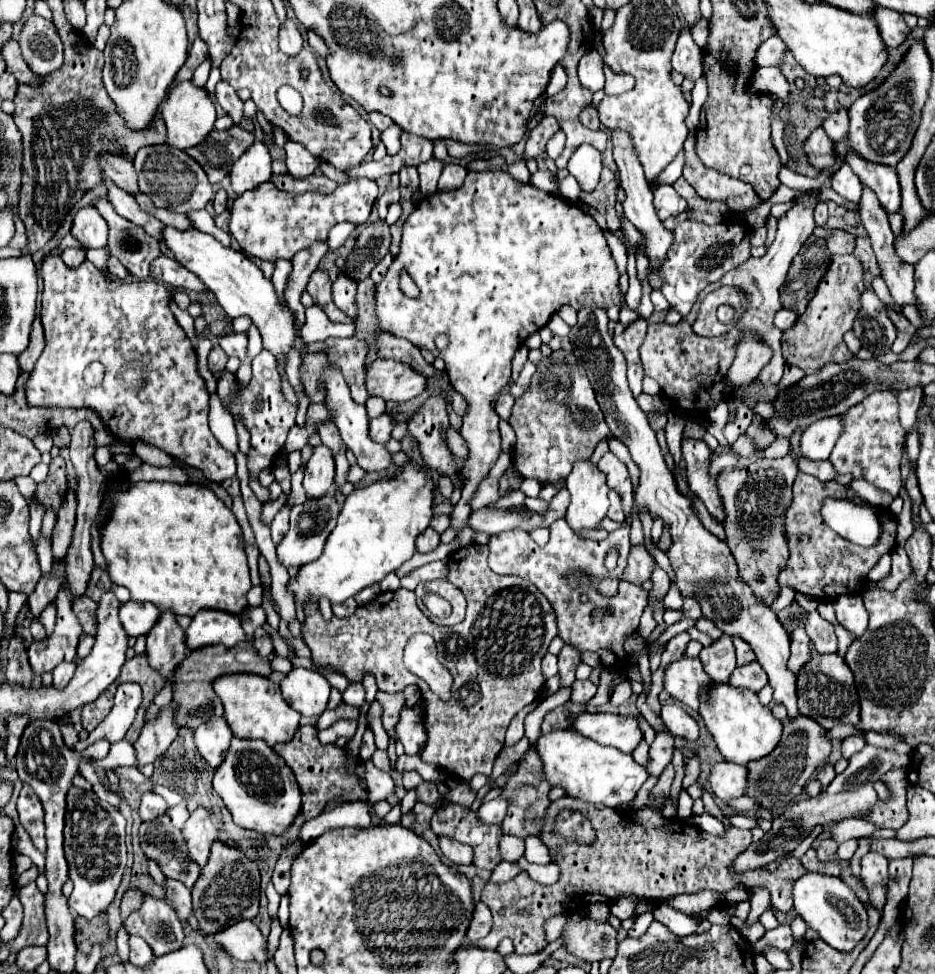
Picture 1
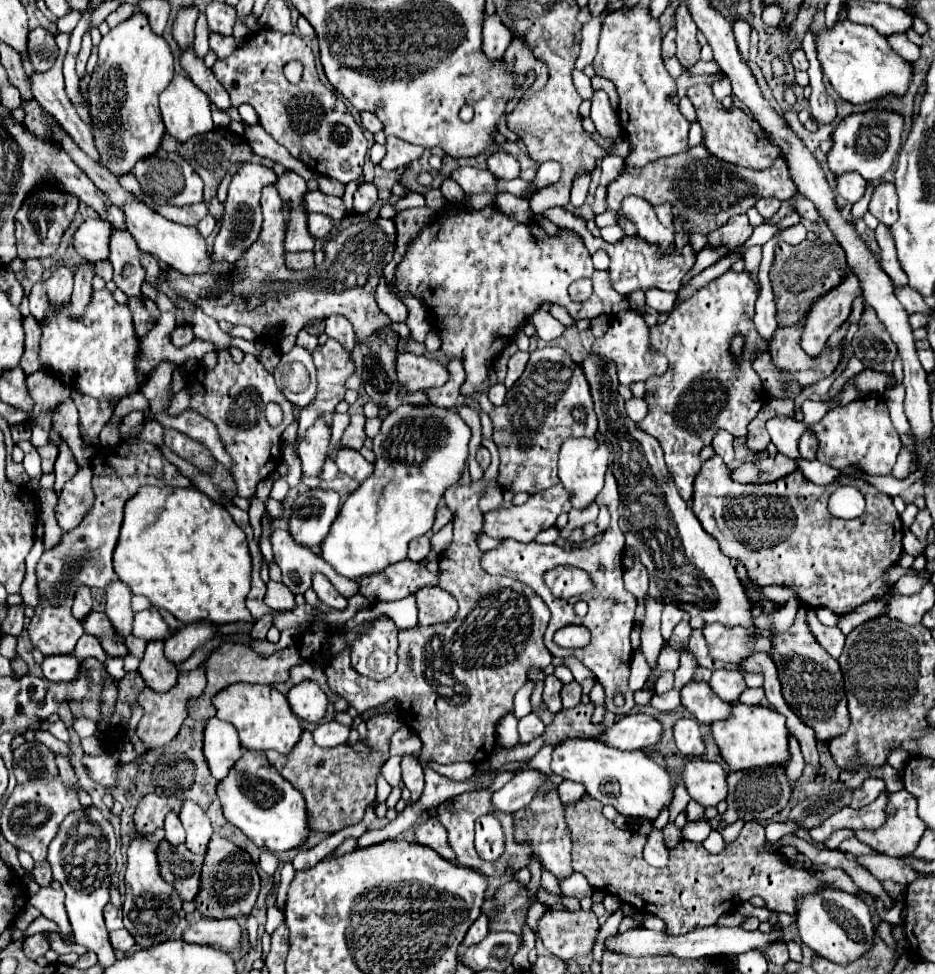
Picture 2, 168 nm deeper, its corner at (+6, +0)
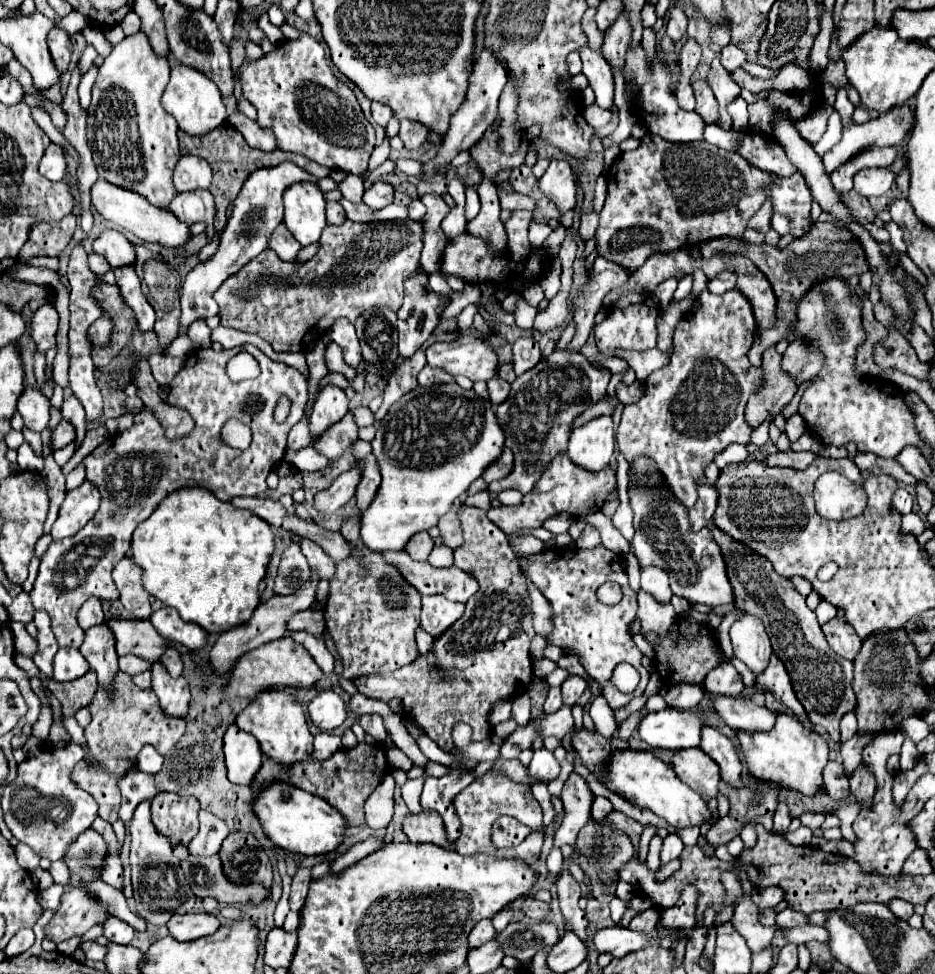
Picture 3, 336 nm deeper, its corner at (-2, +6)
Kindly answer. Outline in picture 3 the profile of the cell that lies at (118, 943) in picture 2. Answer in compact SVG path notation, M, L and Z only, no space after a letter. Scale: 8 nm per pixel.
M110 918L104 926L104 936L116 944L130 944L134 938L134 928L118 918Z

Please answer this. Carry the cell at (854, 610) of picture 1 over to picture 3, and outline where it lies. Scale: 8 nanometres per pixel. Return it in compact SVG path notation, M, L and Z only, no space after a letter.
M824 600L816 606L816 616L818 616L818 622L820 622L820 624L832 620L832 618L836 616L836 612L838 612L838 608L832 606L830 602L824 602Z

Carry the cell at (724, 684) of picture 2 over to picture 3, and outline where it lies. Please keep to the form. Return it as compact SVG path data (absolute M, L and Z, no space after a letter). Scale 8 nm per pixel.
M722 662L706 674L704 688L712 696L740 696L744 692L744 682L730 662Z

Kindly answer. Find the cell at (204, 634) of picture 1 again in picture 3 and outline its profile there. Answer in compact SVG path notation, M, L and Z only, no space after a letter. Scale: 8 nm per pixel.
M168 648L162 656L160 656L160 662L168 668L170 676L180 676L182 670L184 670L184 662L182 662L182 654L176 650L176 648Z

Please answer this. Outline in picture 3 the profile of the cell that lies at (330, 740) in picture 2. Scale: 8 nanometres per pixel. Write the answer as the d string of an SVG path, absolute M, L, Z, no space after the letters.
M320 732L316 738L314 738L314 758L326 758L330 756L332 752L336 752L336 748L342 748L342 742L340 742L340 734L336 732Z

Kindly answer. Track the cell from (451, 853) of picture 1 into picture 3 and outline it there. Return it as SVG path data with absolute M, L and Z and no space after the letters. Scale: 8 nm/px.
M424 810L422 814L412 814L404 820L404 832L410 842L422 844L422 842L432 842L442 848L452 848L452 842L446 838L446 828L440 818L440 814Z

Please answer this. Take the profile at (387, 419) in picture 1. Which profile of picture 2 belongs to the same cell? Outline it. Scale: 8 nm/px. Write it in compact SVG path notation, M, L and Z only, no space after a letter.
M352 414L350 416L350 424L346 426L340 442L336 448L352 448L352 450L360 450L364 440L366 440L366 434L364 434L364 414Z

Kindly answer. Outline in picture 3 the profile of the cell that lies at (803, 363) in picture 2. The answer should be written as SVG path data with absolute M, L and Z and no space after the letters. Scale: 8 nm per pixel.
M772 345L763 354L764 390L760 390L760 398L752 398L748 402L748 422L760 426L768 416L776 416L796 394L796 380L780 370L782 354L778 354Z

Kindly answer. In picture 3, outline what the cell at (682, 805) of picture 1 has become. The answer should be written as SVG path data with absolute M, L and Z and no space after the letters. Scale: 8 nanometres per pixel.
M698 826L682 828L682 830L678 830L678 836L682 838L682 842L684 842L686 846L694 846L694 844L696 844L696 838L700 836L700 828L698 828Z

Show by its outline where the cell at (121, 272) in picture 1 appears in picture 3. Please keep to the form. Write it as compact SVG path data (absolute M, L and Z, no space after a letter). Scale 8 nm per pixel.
M90 254L88 256L88 264L92 266L92 270L96 272L96 274L106 274L108 270L112 270L112 266L108 264L108 260L104 260L100 254Z

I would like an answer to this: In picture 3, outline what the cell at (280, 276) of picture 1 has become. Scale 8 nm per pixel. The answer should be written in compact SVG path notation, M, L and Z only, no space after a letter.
M296 182L284 190L284 224L302 246L320 240L326 226L326 200L316 184Z

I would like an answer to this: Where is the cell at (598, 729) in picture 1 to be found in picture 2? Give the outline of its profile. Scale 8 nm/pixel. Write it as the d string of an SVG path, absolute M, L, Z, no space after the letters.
M628 714L604 730L604 744L620 750L642 750L662 740L662 724L648 714Z

